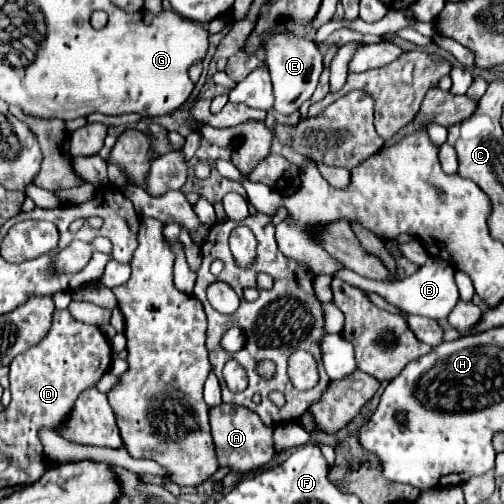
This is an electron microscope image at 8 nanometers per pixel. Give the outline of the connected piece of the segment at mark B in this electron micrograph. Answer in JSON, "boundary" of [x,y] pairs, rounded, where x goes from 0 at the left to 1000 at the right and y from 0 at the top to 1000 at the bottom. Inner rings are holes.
{"boundary":[[[853,510],[821,546],[813,546],[806,554],[794,554],[794,558],[758,560],[726,554],[685,530],[669,538],[663,550],[677,552],[718,575],[750,581],[774,605],[790,609],[802,625],[825,625],[833,617],[837,629],[849,629],[849,633],[861,633],[861,637],[885,633],[889,621],[901,613],[909,589],[913,589],[909,569],[901,562],[897,526],[889,526],[885,518],[877,518],[869,510]]]}

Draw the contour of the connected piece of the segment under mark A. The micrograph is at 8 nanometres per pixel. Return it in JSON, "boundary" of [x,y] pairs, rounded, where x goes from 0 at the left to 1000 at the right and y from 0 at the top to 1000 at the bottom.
{"boundary":[[[429,804],[417,808],[417,847],[421,871],[429,887],[429,907],[437,931],[456,931],[456,938],[496,938],[512,927],[528,923],[544,907],[544,879],[540,879],[540,851],[528,847],[508,819],[476,804]]]}

